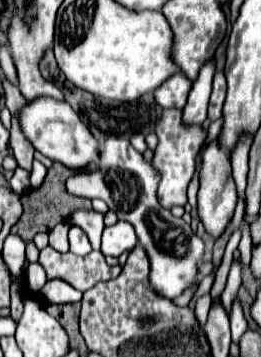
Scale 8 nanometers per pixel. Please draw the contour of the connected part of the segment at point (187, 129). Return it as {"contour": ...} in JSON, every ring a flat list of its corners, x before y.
{"contour":[[163,110,163,116,157,124,155,134,159,138,159,144,153,156,155,170,161,176,159,188,157,188,159,204,165,210,171,210,173,206,185,206,187,204,187,184,195,172,195,156,201,150,201,144,207,132,201,130,201,126,185,126,181,122,181,110]]}

